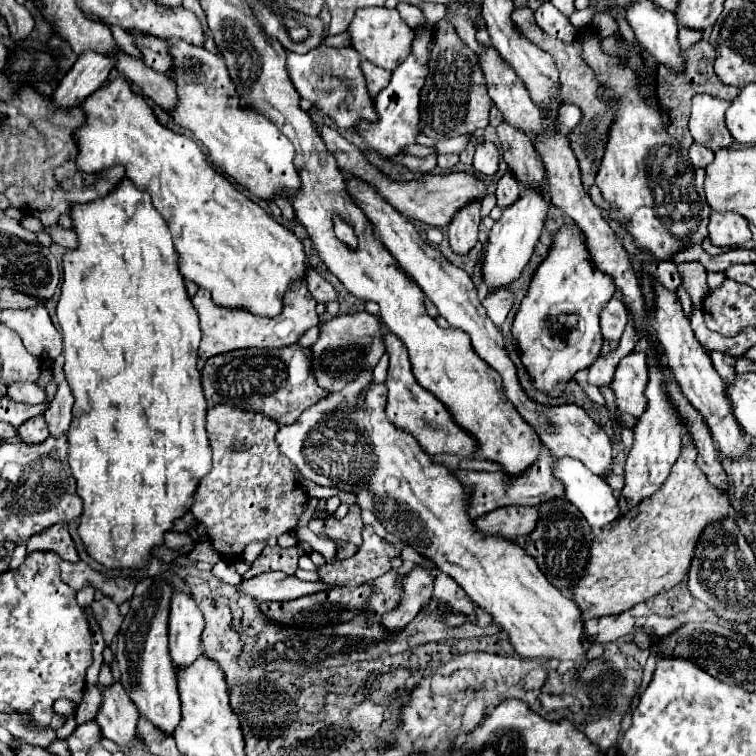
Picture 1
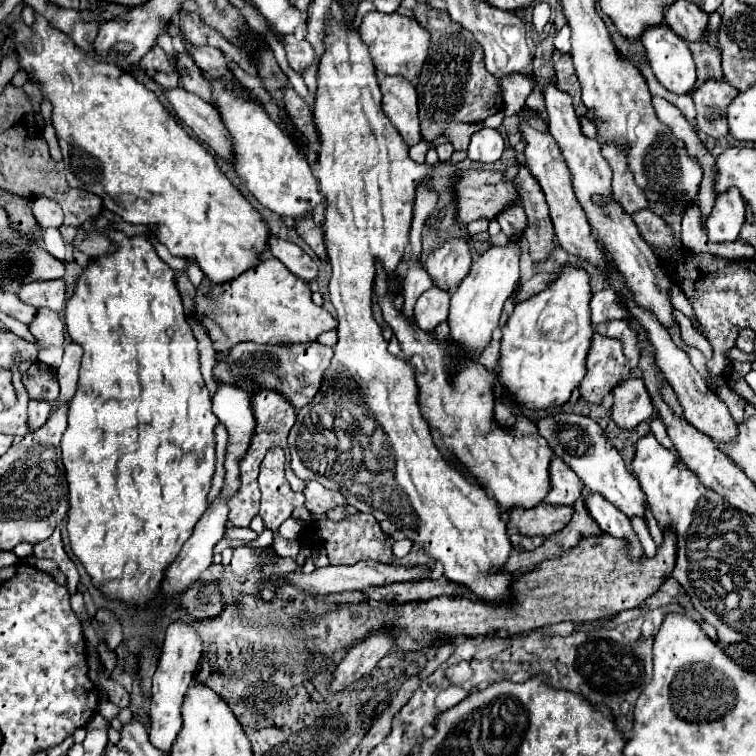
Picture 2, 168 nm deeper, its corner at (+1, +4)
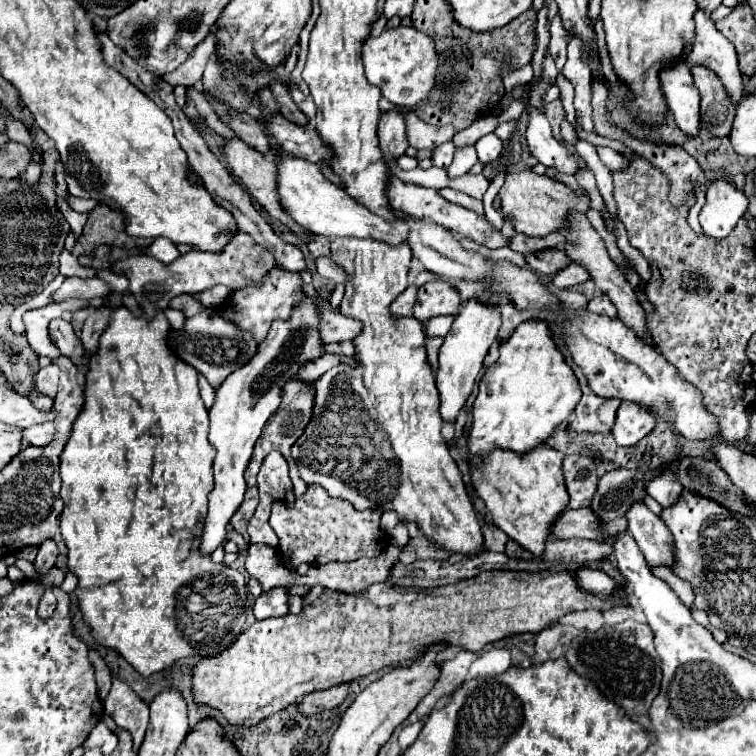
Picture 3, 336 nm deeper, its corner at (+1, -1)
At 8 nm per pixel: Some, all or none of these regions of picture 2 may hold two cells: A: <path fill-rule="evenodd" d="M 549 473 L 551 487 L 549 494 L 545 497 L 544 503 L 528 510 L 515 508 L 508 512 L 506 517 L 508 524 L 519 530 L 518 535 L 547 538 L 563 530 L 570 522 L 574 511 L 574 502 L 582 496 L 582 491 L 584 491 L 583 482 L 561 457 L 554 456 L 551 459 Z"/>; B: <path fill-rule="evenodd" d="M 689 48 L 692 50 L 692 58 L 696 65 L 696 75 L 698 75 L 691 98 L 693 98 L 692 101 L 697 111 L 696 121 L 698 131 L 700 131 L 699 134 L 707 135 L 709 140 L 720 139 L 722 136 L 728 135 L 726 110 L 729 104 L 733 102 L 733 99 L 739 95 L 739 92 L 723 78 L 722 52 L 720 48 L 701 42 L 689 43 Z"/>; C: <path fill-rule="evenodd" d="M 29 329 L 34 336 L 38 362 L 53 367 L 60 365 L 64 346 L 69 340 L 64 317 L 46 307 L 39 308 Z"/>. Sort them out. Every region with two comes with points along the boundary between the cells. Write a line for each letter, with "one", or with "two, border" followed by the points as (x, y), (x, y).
A: two, border (544, 503), (559, 504), (573, 506)
B: two, border (722, 78), (711, 77), (694, 89)
C: two, border (36, 345), (42, 347), (63, 347)

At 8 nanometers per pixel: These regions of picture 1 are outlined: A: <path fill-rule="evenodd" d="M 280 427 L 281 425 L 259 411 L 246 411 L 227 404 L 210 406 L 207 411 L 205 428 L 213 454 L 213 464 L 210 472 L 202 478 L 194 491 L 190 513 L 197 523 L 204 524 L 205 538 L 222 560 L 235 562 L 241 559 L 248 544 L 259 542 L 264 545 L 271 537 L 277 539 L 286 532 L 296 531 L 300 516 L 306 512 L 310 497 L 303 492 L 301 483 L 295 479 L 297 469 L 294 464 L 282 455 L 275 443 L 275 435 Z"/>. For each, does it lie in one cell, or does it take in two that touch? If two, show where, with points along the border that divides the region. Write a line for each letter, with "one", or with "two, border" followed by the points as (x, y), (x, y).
A: one

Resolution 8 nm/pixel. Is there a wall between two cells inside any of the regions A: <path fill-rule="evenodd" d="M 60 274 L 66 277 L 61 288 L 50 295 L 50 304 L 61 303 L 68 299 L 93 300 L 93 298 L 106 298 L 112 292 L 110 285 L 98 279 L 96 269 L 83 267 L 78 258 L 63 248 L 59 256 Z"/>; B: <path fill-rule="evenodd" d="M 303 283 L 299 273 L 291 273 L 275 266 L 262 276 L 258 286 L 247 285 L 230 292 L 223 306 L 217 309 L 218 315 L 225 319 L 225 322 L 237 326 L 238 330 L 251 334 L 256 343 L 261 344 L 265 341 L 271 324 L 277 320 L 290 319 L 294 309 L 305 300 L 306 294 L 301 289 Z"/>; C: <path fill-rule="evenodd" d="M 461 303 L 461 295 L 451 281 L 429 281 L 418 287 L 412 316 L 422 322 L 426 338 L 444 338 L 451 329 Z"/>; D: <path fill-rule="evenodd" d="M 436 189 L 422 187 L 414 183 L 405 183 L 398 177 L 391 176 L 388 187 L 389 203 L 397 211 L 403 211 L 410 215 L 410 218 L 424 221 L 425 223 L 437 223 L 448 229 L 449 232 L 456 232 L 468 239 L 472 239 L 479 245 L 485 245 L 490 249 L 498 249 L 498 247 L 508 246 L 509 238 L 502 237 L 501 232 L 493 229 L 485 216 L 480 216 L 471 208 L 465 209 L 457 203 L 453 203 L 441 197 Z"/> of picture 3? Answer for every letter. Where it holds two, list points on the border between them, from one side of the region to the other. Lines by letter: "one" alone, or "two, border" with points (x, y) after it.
A: two, border (94, 276), (81, 277), (73, 275), (66, 278)
B: one
C: two, border (453, 316), (451, 314), (435, 314), (422, 322)
D: one

